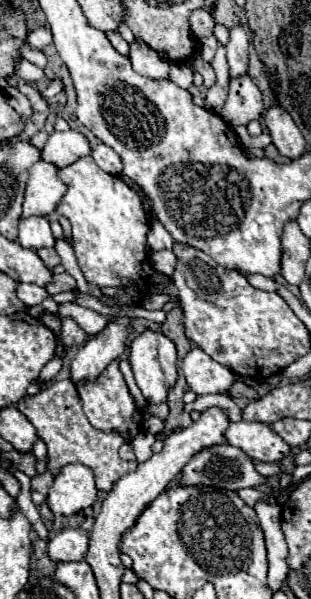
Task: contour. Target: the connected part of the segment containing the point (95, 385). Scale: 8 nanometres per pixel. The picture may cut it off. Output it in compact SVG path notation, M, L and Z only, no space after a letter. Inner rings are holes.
M110 362L108 368L96 380L76 384L76 390L80 394L84 414L94 428L98 428L98 430L120 430L128 440L132 440L140 432L140 426L132 422L132 414L134 414L136 404L128 392L128 386L126 386L124 376L118 368L118 362Z

